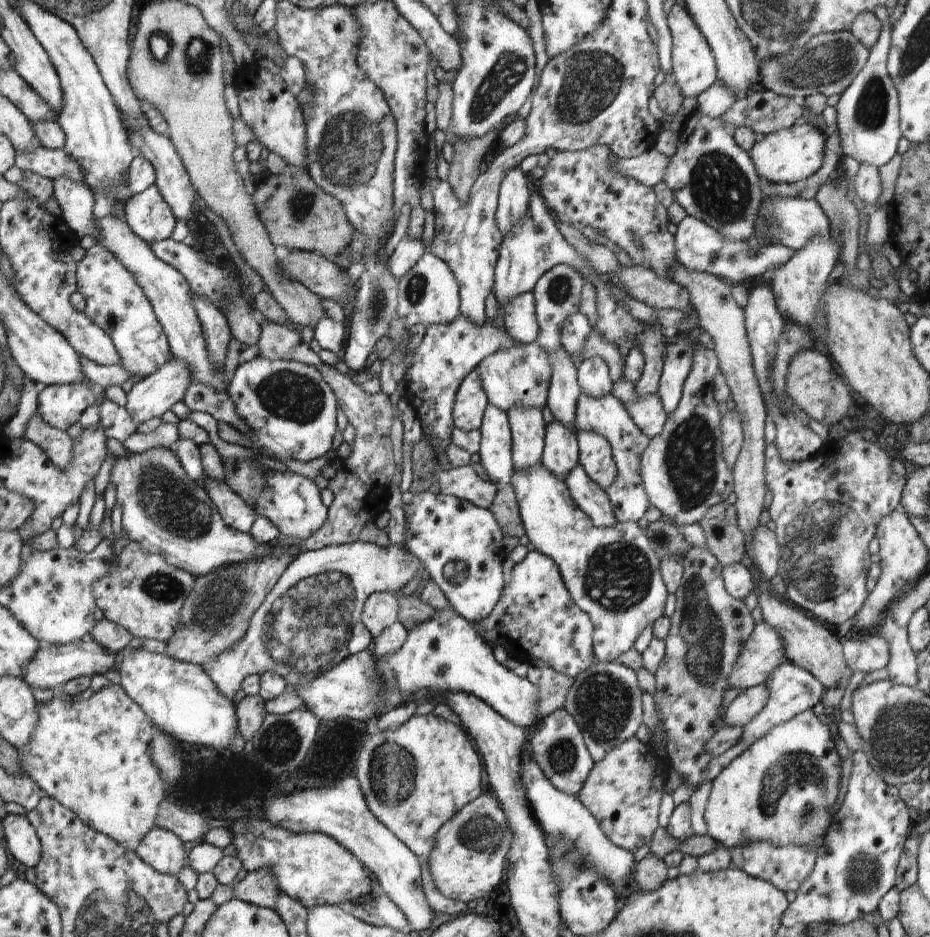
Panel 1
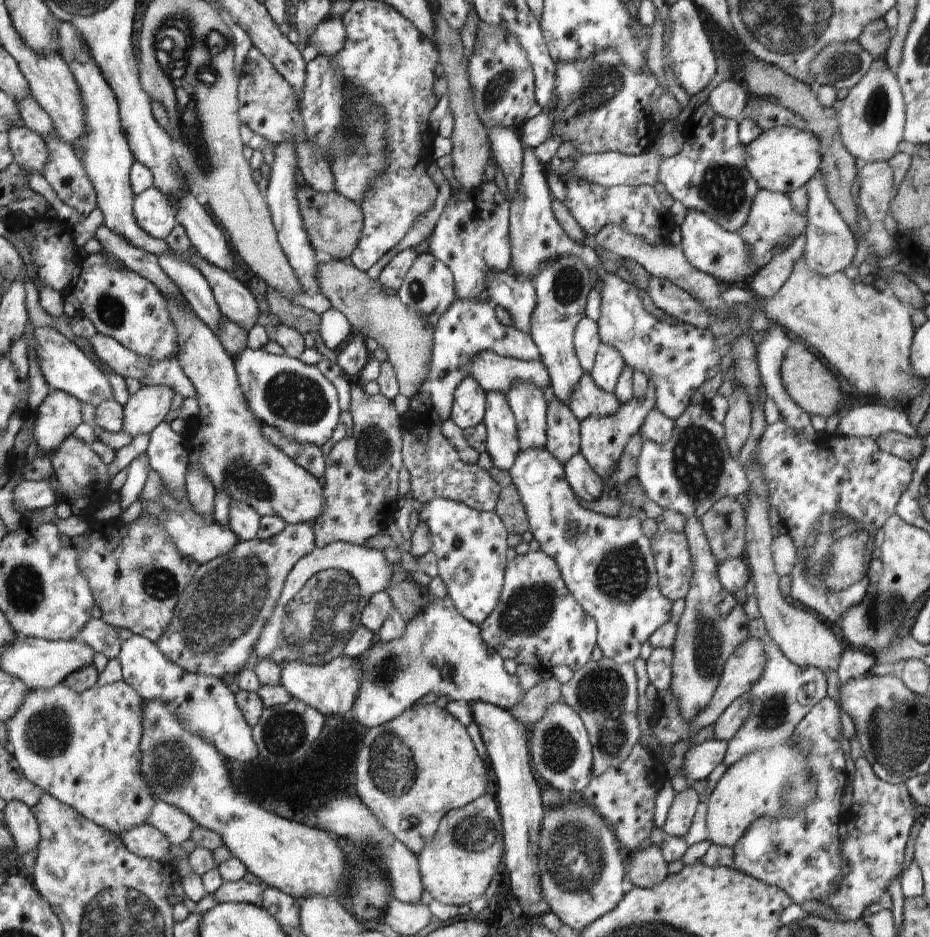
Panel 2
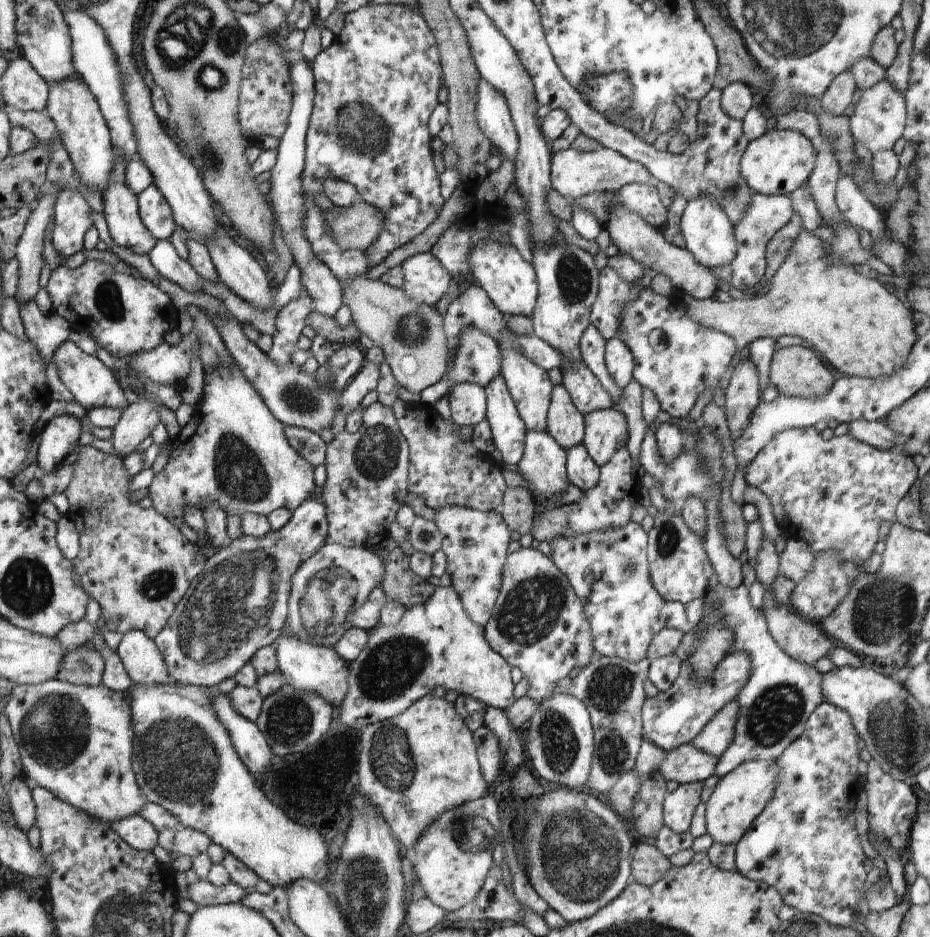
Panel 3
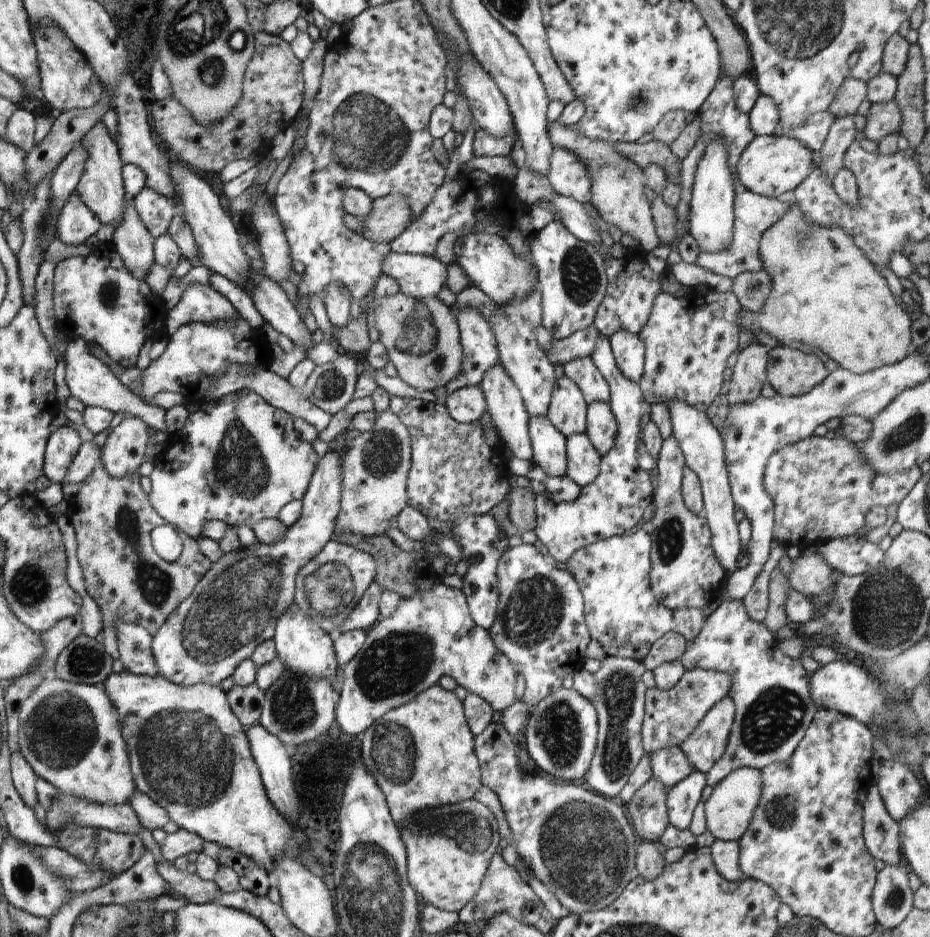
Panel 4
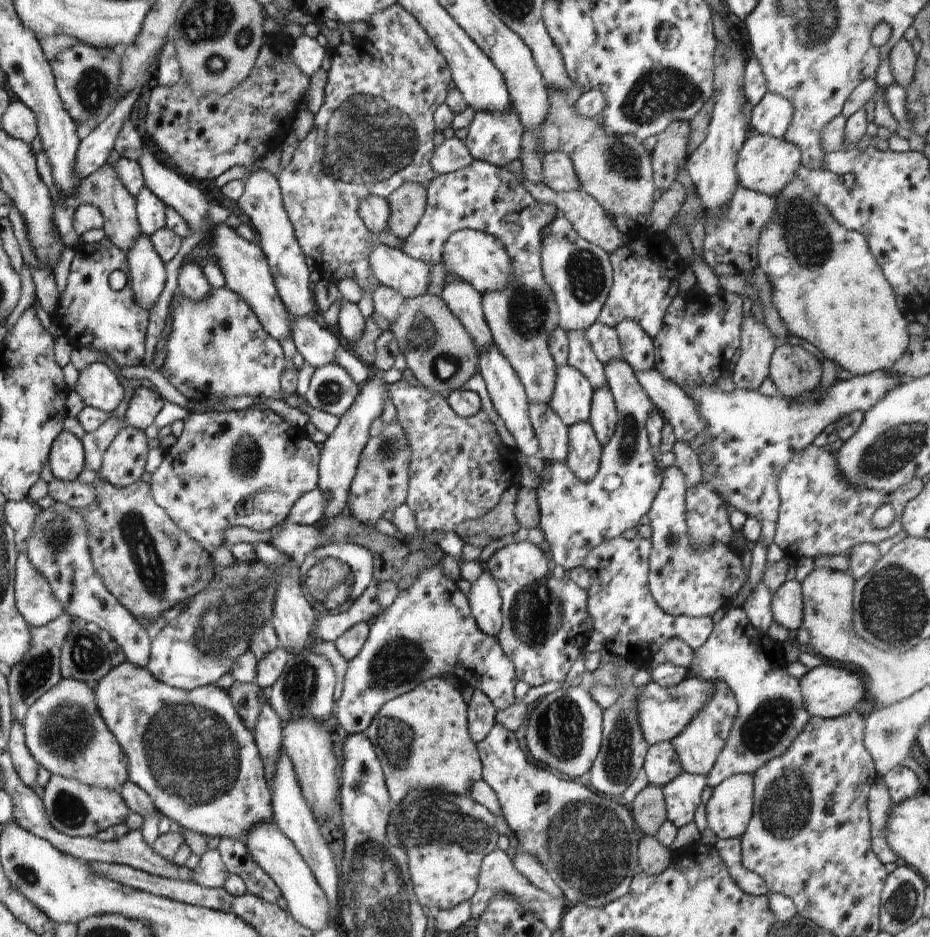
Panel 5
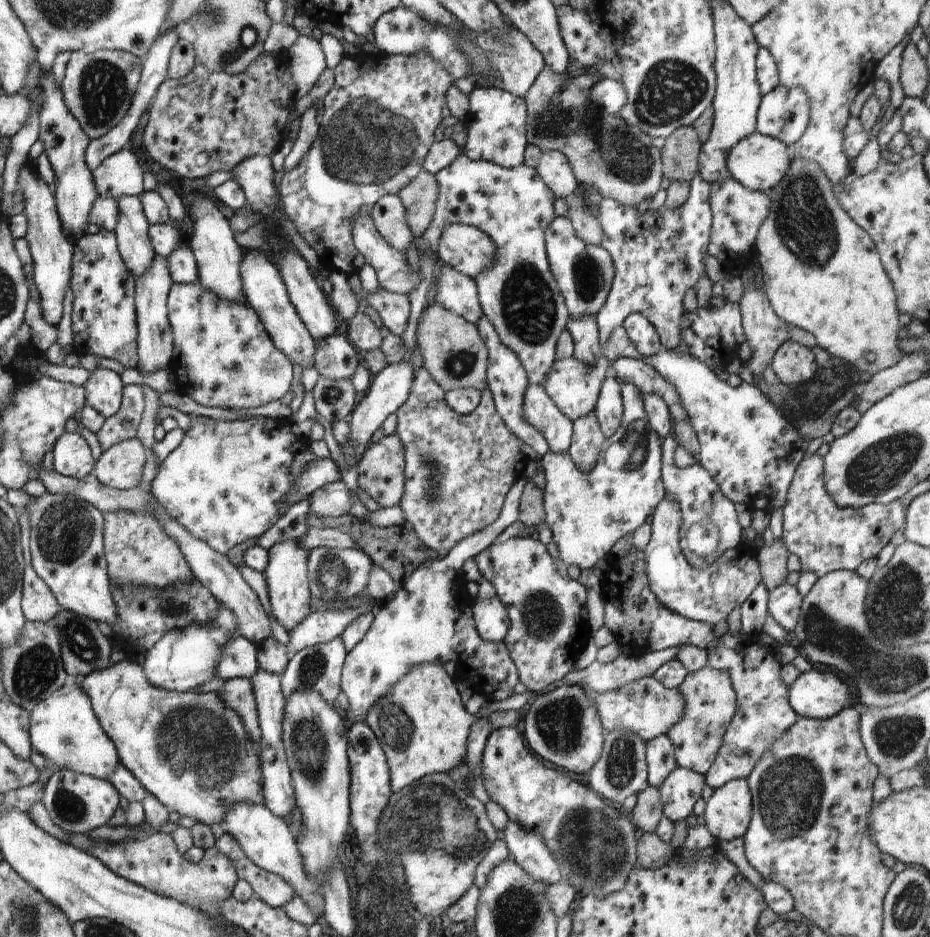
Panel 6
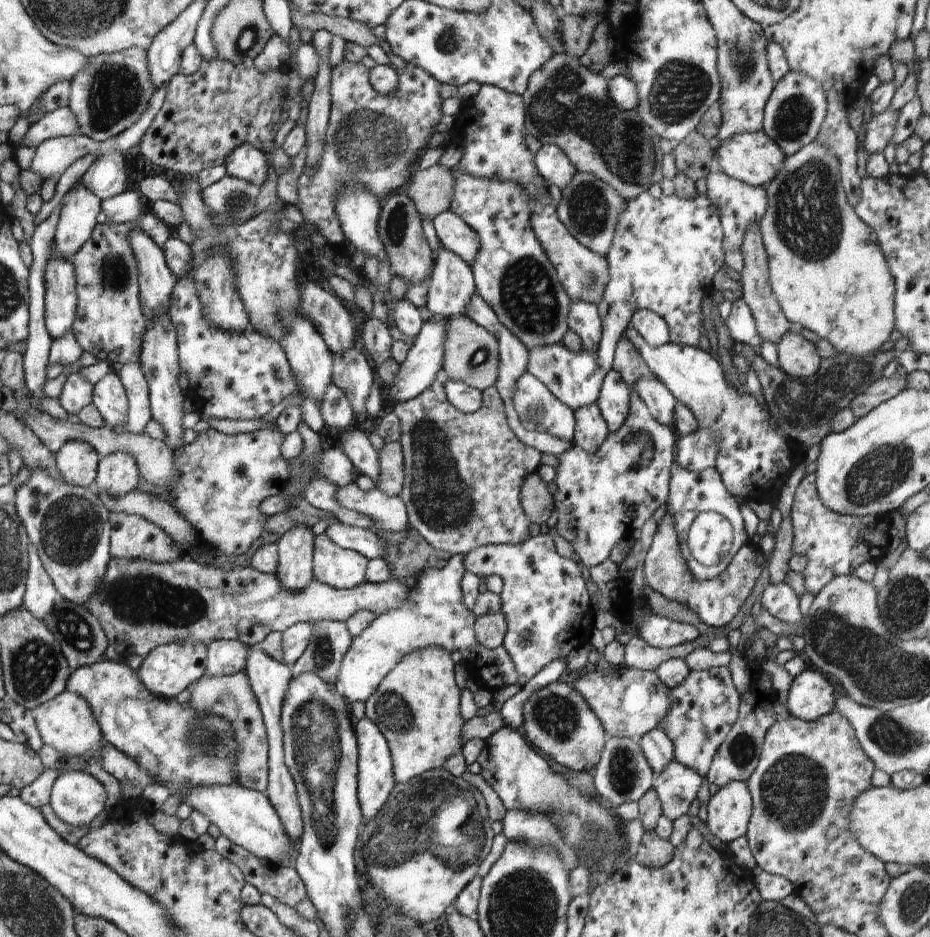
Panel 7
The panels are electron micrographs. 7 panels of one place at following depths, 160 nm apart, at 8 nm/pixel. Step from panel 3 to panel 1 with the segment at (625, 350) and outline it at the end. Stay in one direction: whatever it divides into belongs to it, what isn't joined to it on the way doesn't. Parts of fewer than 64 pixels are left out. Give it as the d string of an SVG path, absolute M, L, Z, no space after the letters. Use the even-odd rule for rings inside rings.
M600 357L583 360L578 365L578 381L582 393L594 398L610 395L613 380L607 362Z

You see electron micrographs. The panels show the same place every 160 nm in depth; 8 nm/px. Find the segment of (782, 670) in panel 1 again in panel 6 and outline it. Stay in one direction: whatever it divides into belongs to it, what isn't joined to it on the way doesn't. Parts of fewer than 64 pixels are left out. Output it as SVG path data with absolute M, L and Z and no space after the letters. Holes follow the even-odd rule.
M741 630L738 634L727 631L720 638L706 646L707 665L719 671L728 672L732 679L732 686L738 698L738 710L732 717L728 728L723 736L722 746L718 749L715 762L712 763L710 770L705 774L705 784L715 791L717 788L726 785L734 779L747 779L754 770L756 763L761 756L772 748L773 742L777 741L798 720L797 715L789 703L789 686L785 685L780 679L780 669L782 665L777 659L776 649L763 647L759 643L758 634L744 634Z

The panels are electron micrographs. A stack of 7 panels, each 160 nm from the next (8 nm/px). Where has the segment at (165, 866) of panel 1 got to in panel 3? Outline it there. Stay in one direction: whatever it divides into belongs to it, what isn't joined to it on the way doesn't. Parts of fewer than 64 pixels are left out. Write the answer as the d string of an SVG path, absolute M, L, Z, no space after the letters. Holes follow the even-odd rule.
M140 815L131 816L118 822L110 823L110 825L133 849L152 851L154 846L158 844L159 832L155 825L151 821L144 820L144 817Z

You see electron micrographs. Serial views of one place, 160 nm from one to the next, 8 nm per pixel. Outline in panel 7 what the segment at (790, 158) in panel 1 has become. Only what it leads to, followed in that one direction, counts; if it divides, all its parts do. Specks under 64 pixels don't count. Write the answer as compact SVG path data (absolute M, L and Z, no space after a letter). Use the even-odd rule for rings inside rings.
M763 130L733 134L730 139L718 144L718 148L714 152L722 170L728 176L753 187L762 187L766 182L770 184L781 171L786 158L785 152Z

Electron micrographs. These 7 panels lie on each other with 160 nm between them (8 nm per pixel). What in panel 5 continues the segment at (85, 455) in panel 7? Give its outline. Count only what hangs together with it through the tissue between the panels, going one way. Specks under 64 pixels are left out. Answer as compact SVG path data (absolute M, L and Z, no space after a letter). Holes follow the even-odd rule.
M65 431L55 441L48 464L52 467L52 474L55 478L62 481L74 481L74 478L84 470L83 444L80 444L80 440L78 440L74 434L70 434L70 432Z

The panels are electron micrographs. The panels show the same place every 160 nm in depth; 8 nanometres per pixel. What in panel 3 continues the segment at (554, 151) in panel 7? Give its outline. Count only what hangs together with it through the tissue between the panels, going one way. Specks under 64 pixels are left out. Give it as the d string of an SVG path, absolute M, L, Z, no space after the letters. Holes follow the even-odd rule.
M602 145L594 151L566 149L552 156L552 186L554 193L576 200L588 193L614 193L628 183L652 183L651 171L638 161L631 161Z

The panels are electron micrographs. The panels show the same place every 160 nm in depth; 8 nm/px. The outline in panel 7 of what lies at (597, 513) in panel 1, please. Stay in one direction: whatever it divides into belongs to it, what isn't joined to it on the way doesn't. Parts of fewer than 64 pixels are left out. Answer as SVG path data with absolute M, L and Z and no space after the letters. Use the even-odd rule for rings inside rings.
M598 403L580 407L575 413L575 438L572 442L583 448L585 453L594 454L607 440L610 430Z

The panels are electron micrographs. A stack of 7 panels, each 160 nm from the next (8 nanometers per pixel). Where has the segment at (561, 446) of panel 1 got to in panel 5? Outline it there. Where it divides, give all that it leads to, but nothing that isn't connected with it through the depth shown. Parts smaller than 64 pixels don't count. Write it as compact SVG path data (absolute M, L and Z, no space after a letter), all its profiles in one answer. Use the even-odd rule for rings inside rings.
M570 364L558 368L558 383L555 385L554 398L551 400L550 406L569 428L580 422L589 422L594 396L594 386L579 369L572 368Z

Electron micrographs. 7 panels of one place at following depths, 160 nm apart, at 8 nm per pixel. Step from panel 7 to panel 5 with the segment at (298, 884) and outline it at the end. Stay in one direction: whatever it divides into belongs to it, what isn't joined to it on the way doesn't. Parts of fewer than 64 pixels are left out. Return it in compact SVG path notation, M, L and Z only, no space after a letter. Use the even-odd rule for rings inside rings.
M220 838L220 844L216 850L222 854L228 871L244 880L247 894L262 898L270 904L276 903L282 896L276 882L254 862L241 841L236 838Z

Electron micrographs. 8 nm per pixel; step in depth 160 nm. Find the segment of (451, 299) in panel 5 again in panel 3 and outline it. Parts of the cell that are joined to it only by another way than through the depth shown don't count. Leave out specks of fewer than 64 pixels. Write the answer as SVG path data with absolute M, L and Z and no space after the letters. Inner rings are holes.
M462 329L458 338L458 346L452 356L451 366L444 376L432 387L420 393L420 402L434 406L440 398L450 390L450 386L458 383L476 383L481 387L493 382L502 374L502 352L500 345L488 334L476 329Z

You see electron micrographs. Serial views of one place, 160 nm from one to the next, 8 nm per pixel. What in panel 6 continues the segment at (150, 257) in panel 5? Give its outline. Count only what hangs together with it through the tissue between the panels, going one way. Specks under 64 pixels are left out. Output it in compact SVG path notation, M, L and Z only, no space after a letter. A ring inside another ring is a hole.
M156 256L154 264L146 275L136 277L135 304L138 312L138 353L139 370L148 373L164 368L172 367L172 356L174 356L174 332L167 311L167 299L173 280L168 261L164 257Z

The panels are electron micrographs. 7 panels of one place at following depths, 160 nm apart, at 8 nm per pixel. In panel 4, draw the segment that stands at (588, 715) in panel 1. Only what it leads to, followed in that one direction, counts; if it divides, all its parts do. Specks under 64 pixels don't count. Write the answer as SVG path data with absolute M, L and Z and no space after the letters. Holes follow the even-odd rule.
M606 656L601 660L601 667L593 674L596 693L590 702L597 710L597 745L583 779L588 788L608 799L614 798L622 790L633 768L646 754L640 732L647 690L642 680L644 671L644 663L636 659Z

